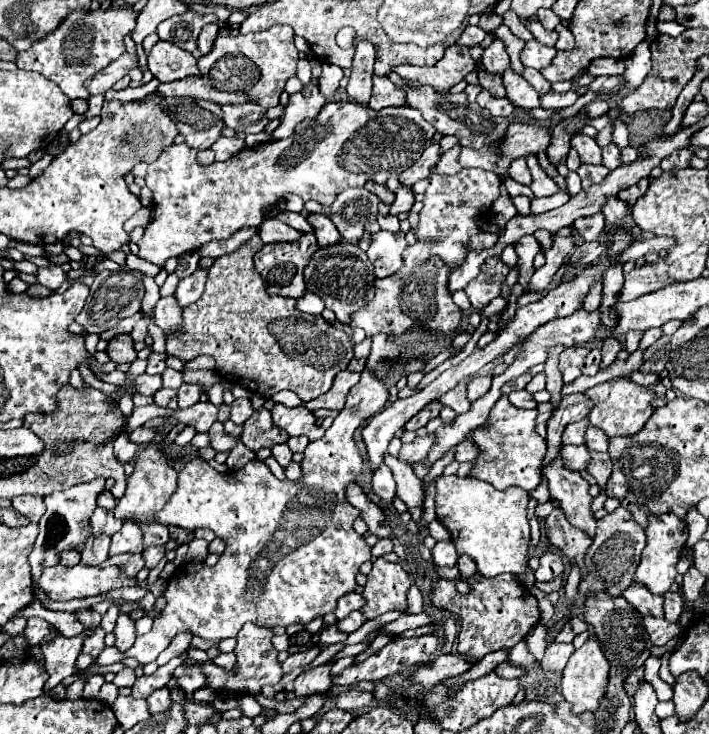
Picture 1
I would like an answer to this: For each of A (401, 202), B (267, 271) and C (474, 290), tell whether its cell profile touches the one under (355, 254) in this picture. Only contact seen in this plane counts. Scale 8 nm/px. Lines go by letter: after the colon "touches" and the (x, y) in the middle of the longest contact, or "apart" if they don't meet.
A: apart
B: touches (305, 268)
C: apart

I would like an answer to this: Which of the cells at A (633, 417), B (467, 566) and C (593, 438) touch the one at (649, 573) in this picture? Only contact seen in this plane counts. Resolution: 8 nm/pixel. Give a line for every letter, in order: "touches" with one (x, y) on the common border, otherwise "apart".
A: apart
B: apart
C: apart

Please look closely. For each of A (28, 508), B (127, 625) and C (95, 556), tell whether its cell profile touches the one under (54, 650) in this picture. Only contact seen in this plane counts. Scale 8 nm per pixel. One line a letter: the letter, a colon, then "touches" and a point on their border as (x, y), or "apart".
A: apart
B: apart
C: apart

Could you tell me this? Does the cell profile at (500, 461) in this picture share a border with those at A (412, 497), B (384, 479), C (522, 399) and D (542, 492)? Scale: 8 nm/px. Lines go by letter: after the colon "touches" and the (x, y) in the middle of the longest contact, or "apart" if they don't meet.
A: apart
B: apart
C: touches (517, 406)
D: touches (538, 484)

